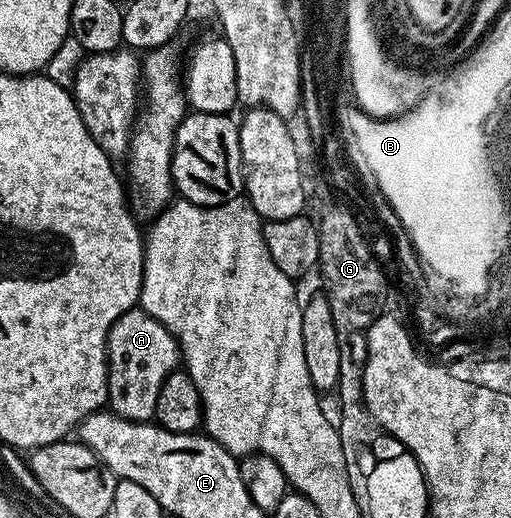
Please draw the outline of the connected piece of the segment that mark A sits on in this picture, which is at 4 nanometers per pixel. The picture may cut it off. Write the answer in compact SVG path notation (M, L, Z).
M134 308L123 312L115 324L111 324L111 332L107 336L107 352L109 353L109 400L108 409L129 422L147 422L157 413L159 388L163 388L163 380L182 365L181 349L145 310Z

